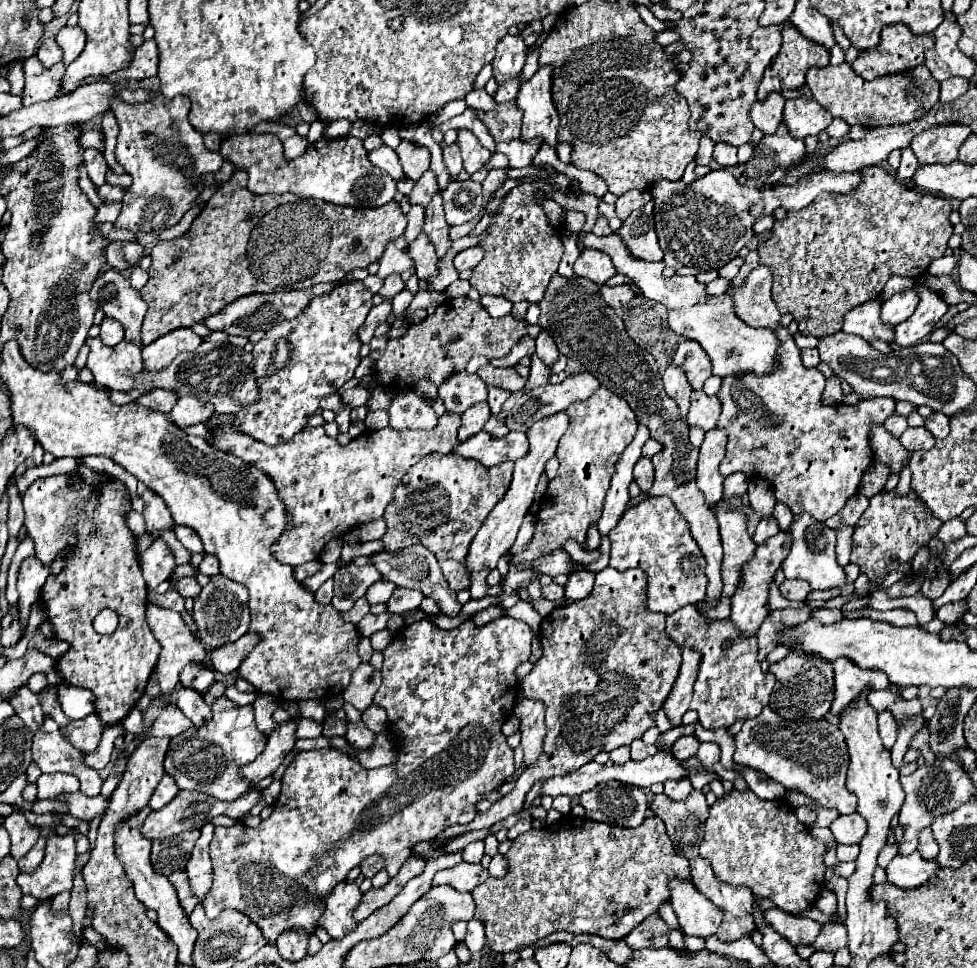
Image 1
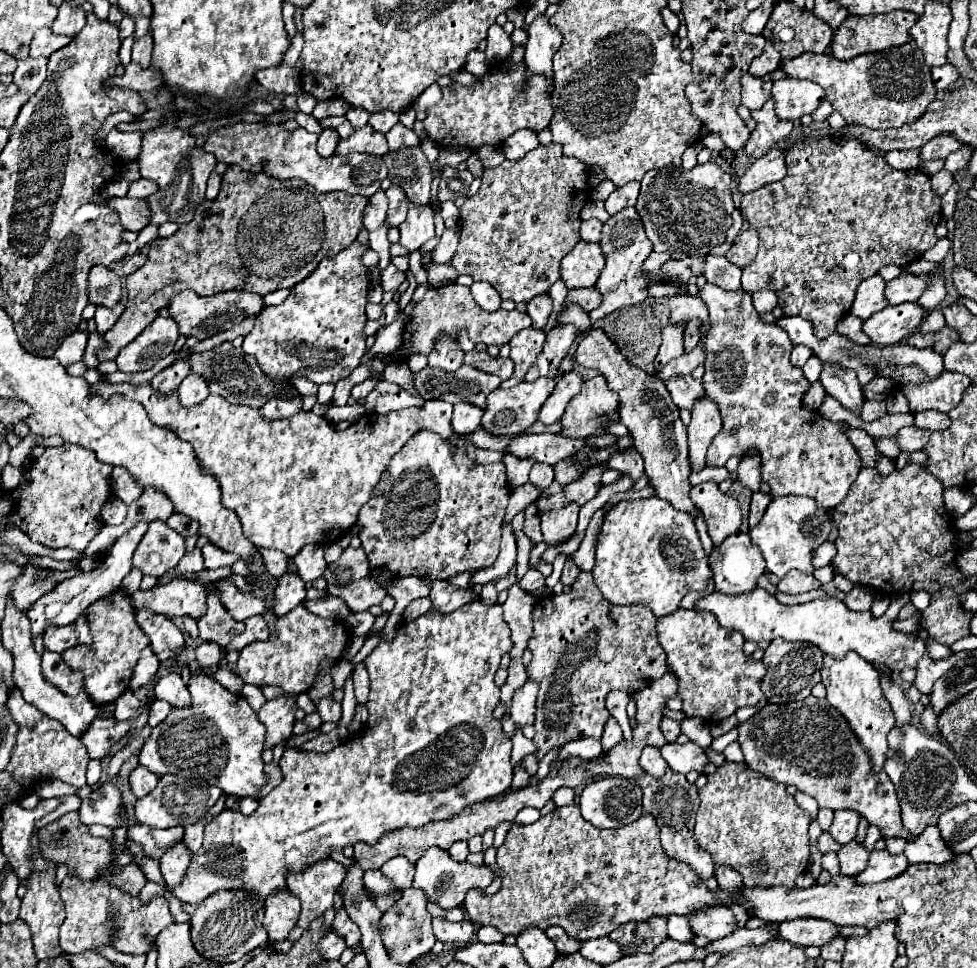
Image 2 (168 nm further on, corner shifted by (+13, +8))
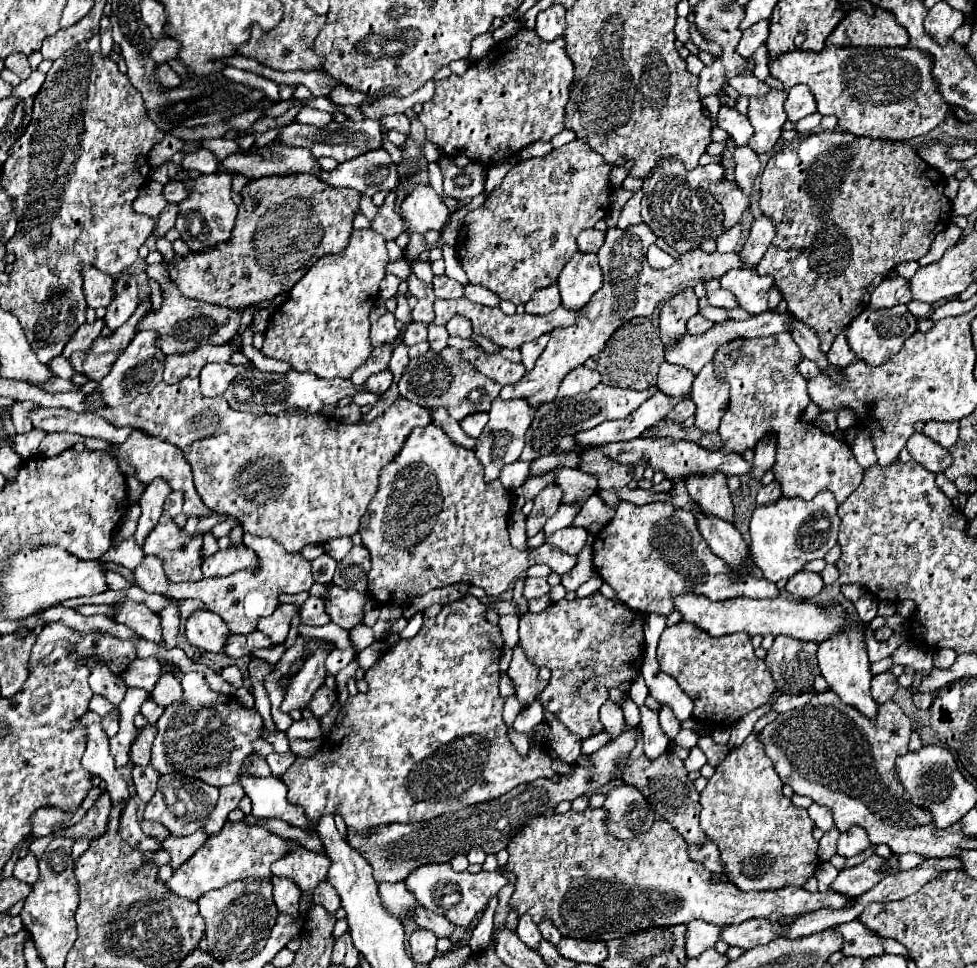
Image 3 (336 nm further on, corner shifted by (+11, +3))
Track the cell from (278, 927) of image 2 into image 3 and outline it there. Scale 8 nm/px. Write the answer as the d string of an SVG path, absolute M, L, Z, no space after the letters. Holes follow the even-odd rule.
M273 875L271 883L273 883L273 899L275 899L279 913L291 913L293 917L297 917L299 899L301 899L299 887L291 879L277 877L277 875Z

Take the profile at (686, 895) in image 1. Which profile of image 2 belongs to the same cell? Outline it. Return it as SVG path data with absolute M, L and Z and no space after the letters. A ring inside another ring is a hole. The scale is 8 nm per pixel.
M717 904L717 906L707 906L701 910L695 910L687 914L687 920L691 924L693 934L705 936L709 940L725 938L735 930L735 916L729 908Z

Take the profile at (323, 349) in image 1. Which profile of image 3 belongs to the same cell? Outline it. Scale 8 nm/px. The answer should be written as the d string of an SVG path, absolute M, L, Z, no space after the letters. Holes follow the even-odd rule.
M353 229L347 249L339 255L325 255L319 259L289 291L289 299L273 313L273 319L265 333L265 343L261 351L271 359L285 359L293 369L311 371L321 379L349 379L355 367L367 361L371 355L371 339L369 339L369 311L377 303L379 297L379 281L385 277L385 267L389 263L387 247L383 235L373 229Z

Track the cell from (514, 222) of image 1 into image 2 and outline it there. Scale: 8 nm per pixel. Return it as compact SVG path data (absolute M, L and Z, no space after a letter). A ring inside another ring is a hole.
M537 146L521 160L505 160L497 168L483 172L479 192L461 206L461 238L453 256L453 266L459 274L469 274L473 280L489 282L505 300L525 302L549 290L559 278L559 264L579 240L579 212L589 200L591 188L585 184L585 164L577 158L565 158L561 146Z

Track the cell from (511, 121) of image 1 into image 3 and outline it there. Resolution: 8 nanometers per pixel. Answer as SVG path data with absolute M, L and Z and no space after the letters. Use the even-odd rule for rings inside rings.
M521 27L513 37L499 41L483 59L473 61L467 73L451 73L447 79L435 81L435 95L423 103L419 115L427 129L427 139L441 147L449 157L467 155L471 161L491 165L505 157L517 155L535 141L551 141L565 129L565 105L573 85L573 63L567 57L567 43L561 35L553 43L539 39L535 29Z

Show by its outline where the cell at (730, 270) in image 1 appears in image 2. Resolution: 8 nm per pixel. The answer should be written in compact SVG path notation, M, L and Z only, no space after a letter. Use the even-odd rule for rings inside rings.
M707 256L703 276L707 282L717 284L725 290L741 288L741 270L735 264L731 264L725 256Z

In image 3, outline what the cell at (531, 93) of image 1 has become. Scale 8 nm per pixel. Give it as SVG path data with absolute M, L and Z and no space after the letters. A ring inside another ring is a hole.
M553 3L549 9L545 9L537 15L535 31L543 41L553 41L559 35L563 35L563 31L565 31L565 11L567 9L563 5Z

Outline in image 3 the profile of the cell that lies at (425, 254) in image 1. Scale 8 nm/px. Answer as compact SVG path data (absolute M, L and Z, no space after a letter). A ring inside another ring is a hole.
M415 185L405 197L403 205L403 221L407 233L427 233L429 229L441 229L449 217L449 209L443 199L435 193L431 185Z

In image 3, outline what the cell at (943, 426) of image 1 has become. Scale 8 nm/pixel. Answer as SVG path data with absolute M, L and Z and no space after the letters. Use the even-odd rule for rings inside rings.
M931 421L925 423L925 435L935 439L935 443L939 443L945 449L951 449L957 443L959 437L959 423L939 423L939 421Z

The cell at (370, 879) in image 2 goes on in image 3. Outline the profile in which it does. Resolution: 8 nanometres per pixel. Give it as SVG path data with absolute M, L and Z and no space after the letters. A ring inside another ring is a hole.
M379 883L379 897L383 901L383 905L399 915L401 921L409 919L403 911L409 907L409 905L417 905L413 895L407 891L407 887L403 887L403 883Z

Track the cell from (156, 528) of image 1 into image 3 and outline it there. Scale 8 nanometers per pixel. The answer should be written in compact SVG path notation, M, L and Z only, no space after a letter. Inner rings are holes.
M173 491L173 493L167 497L165 513L169 513L171 519L183 529L183 525L187 523L187 515L183 513L183 491Z

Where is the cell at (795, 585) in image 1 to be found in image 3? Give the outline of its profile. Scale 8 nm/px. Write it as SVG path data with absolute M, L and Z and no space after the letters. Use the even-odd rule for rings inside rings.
M799 571L799 575L791 577L785 585L785 589L793 595L793 597L799 597L799 599L811 599L815 595L821 593L823 589L823 579L819 573L805 573L805 571Z

